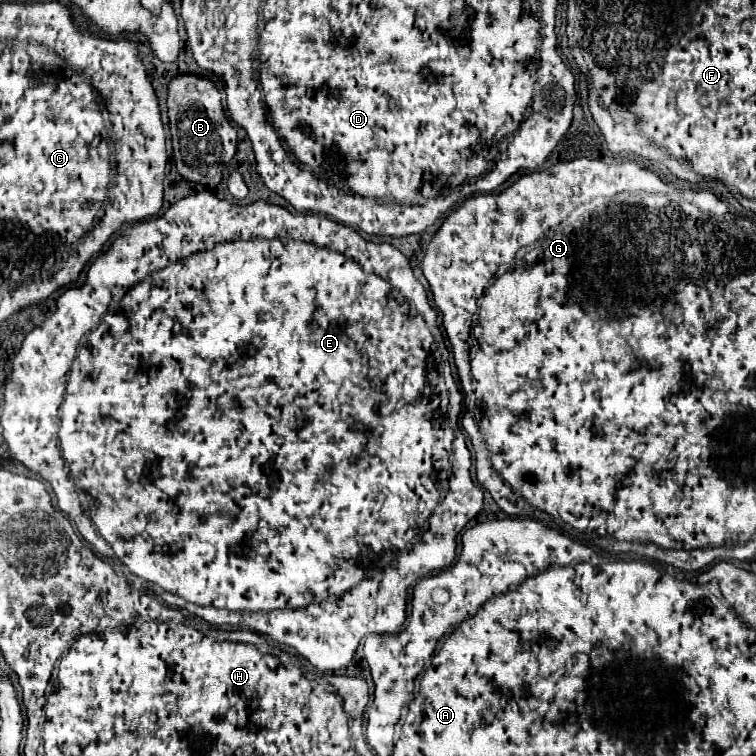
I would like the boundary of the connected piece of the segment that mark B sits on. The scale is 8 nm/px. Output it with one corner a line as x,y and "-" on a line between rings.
180,73
168,83
168,117
178,173
192,183
218,185
226,179
228,165
236,153
236,129
222,109
222,97
214,81
196,73

